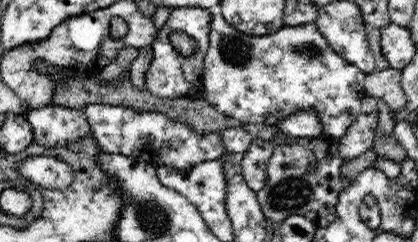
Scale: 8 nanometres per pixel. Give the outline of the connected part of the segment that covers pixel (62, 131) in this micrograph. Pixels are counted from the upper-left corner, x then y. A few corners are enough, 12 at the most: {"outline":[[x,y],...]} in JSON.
{"outline":[[28,108],[33,143],[64,147],[91,135],[86,114]]}

